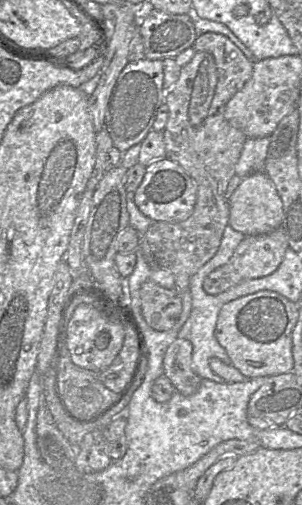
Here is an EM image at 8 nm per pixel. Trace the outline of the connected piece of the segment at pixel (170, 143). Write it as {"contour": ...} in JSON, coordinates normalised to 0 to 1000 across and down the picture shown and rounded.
{"contour":[[[682,63],[652,71],[639,93],[639,115],[599,135],[589,158],[546,182],[546,204],[560,214],[560,230],[540,257],[540,271],[546,311],[586,321],[646,360],[652,368],[649,402],[619,434],[596,440],[507,440],[467,465],[467,475],[480,475],[497,489],[510,523],[560,535],[579,552],[579,568],[570,572],[533,568],[507,556],[480,556],[464,568],[470,626],[480,638],[517,655],[556,655],[579,646],[603,616],[599,582],[626,572],[632,549],[709,507],[725,491],[758,436],[748,374],[762,354],[781,347],[778,331],[818,275],[801,259],[772,251],[748,238],[742,220],[752,202],[805,174],[834,150],[841,119],[825,119],[755,73],[712,63]]]}

